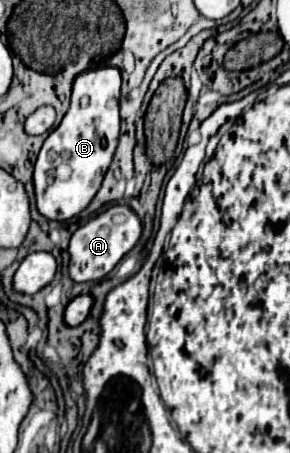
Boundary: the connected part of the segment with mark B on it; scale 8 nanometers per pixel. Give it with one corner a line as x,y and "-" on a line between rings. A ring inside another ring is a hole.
115,66
85,70
75,76
71,108
61,124
45,140
33,172
37,210
49,220
69,220
95,198
103,174
107,172
119,138
119,90
121,70
-
69,166
69,178
61,178
57,168

